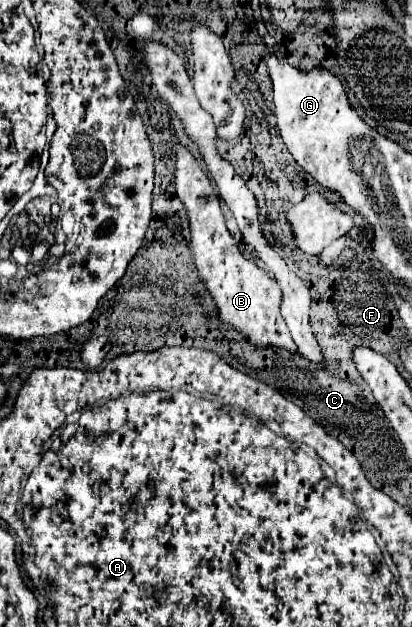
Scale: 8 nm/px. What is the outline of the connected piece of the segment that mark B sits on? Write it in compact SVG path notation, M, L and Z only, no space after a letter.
M172 137L172 143L174 143L174 157L176 157L174 189L180 201L184 203L188 215L190 233L192 233L190 253L198 269L198 277L200 281L204 281L206 291L212 297L212 303L218 311L218 319L224 325L240 331L246 337L246 341L256 347L278 347L290 353L298 353L290 337L290 331L286 327L286 321L280 313L282 291L278 283L256 263L242 257L236 239L226 229L224 215L220 209L220 199L208 175L200 169L194 155L176 141L176 137Z

